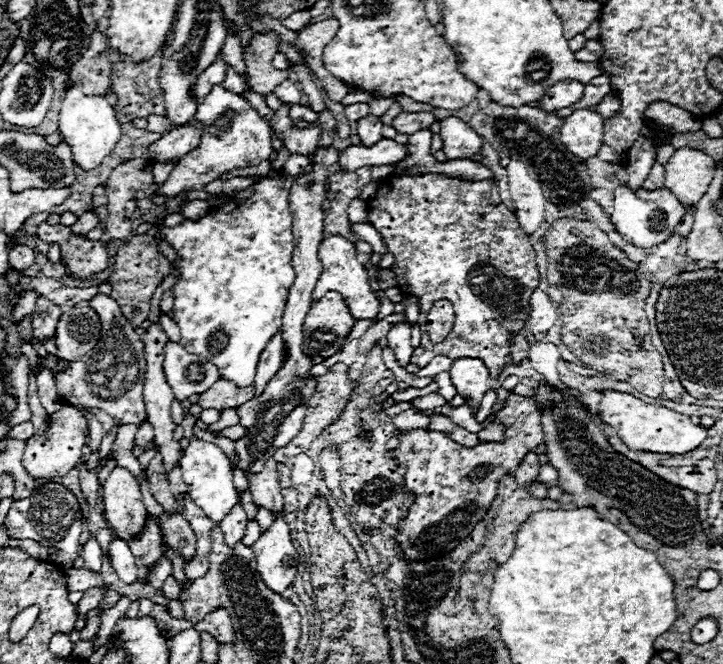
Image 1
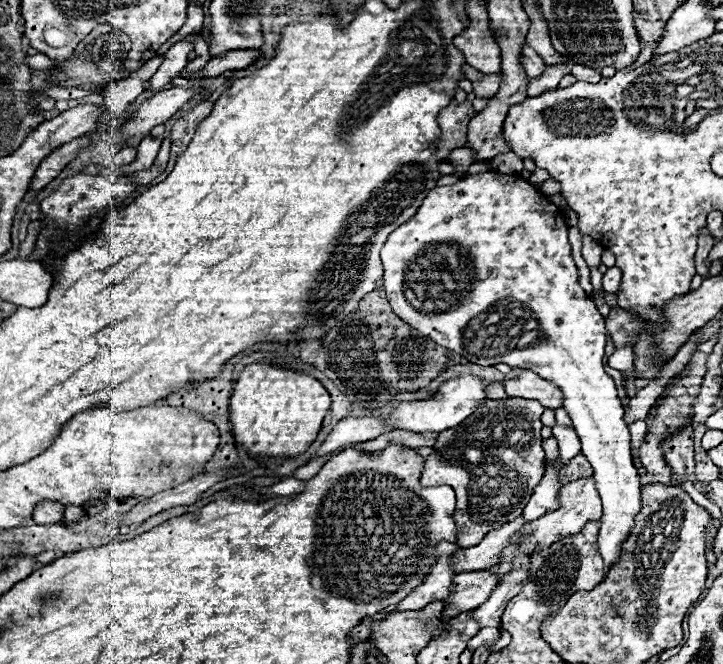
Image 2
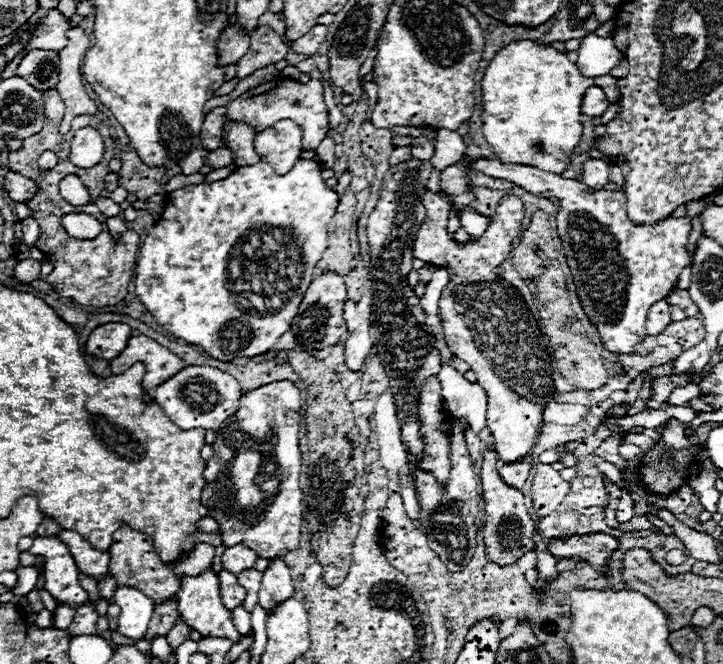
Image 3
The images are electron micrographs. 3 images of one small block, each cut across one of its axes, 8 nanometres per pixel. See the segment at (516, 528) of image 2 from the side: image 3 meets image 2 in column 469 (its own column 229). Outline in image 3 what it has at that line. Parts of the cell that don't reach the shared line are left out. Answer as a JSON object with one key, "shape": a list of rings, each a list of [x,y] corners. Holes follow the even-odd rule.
{"shape":[[[236,544],[236,546],[224,550],[224,554],[222,554],[222,568],[238,576],[242,570],[254,568],[256,560],[258,560],[256,552],[252,552],[244,544]]]}

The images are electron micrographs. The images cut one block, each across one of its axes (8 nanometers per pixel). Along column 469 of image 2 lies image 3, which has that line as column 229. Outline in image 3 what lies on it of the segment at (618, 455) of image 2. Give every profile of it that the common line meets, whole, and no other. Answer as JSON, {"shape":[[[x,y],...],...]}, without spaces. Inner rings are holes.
{"shape":[[[300,158],[294,168],[288,174],[276,174],[274,168],[266,162],[258,162],[254,166],[244,166],[244,168],[236,168],[228,178],[218,180],[218,182],[206,182],[206,184],[194,184],[194,186],[184,186],[180,190],[168,192],[166,194],[166,204],[164,204],[164,212],[162,216],[156,220],[156,224],[150,228],[148,236],[144,238],[140,252],[138,252],[138,260],[136,260],[136,268],[134,268],[134,288],[136,294],[140,298],[140,302],[152,312],[154,320],[164,326],[166,332],[170,332],[174,338],[184,340],[186,344],[194,344],[194,346],[202,346],[212,358],[222,360],[222,362],[230,362],[234,358],[252,358],[252,356],[260,356],[270,352],[270,348],[274,348],[276,340],[290,330],[290,322],[296,316],[296,310],[302,302],[304,292],[308,290],[310,282],[312,282],[312,270],[316,266],[316,262],[320,260],[320,256],[324,254],[324,248],[328,246],[328,220],[332,218],[332,214],[336,212],[338,206],[338,194],[334,190],[330,190],[324,182],[324,178],[320,176],[322,168],[316,160],[304,160]]]}

